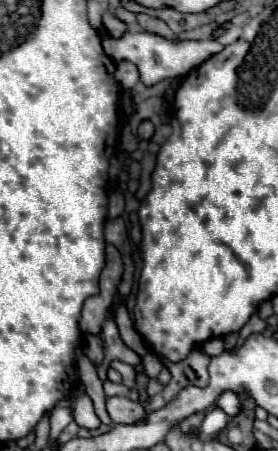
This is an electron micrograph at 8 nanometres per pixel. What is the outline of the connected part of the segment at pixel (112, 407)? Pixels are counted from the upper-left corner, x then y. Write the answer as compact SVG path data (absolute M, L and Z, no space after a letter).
M108 397L106 411L114 423L136 423L146 415L144 407L128 397Z

